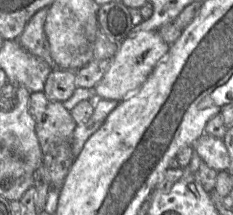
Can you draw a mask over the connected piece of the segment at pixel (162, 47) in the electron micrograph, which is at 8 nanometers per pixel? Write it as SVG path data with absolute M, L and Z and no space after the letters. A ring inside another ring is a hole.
M157 30L140 31L134 37L127 37L119 43L119 48L111 59L104 77L94 87L96 98L119 102L126 99L146 82L169 48L170 45L161 38Z

